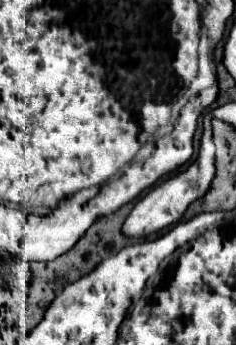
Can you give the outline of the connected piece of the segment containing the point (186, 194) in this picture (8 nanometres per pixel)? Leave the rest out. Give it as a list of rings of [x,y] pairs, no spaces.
[[[207,126],[205,128],[205,134],[201,138],[201,150],[199,150],[199,158],[185,170],[185,172],[179,172],[175,174],[175,178],[169,178],[165,182],[161,182],[159,186],[155,186],[145,198],[141,198],[135,208],[131,210],[131,214],[127,216],[125,224],[123,224],[123,234],[127,238],[141,238],[141,236],[149,236],[149,234],[155,234],[171,224],[177,224],[185,210],[189,208],[191,202],[195,202],[197,198],[205,196],[211,182],[213,182],[213,176],[215,176],[215,146],[213,146],[213,134],[211,134],[211,128]]]

